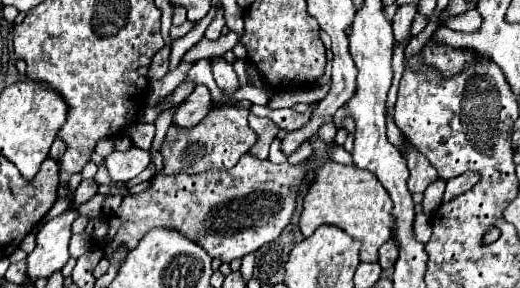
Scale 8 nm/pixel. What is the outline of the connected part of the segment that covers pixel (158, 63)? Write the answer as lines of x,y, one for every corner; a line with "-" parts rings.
164,46
152,60
150,64
150,72
148,72
148,80
150,82
156,82
160,80
166,72
168,72
168,66
170,66
170,46

